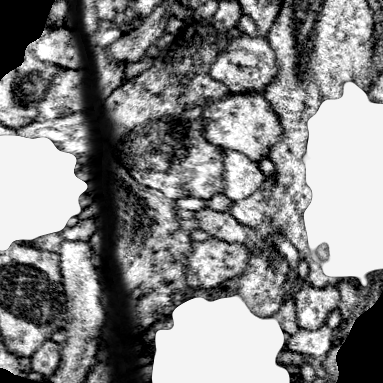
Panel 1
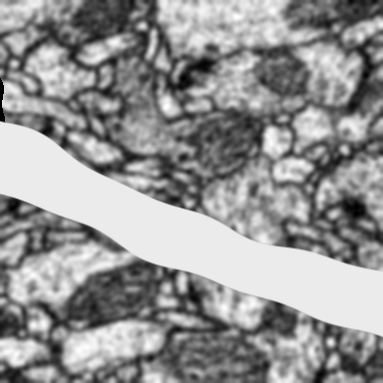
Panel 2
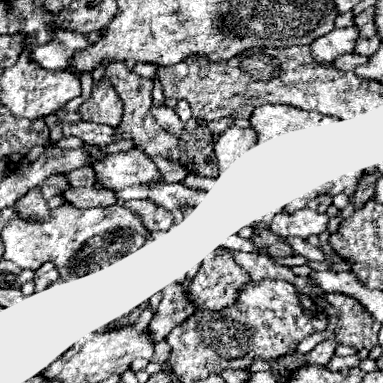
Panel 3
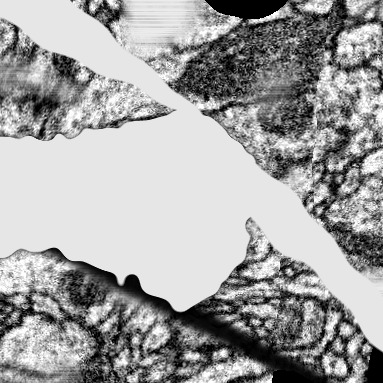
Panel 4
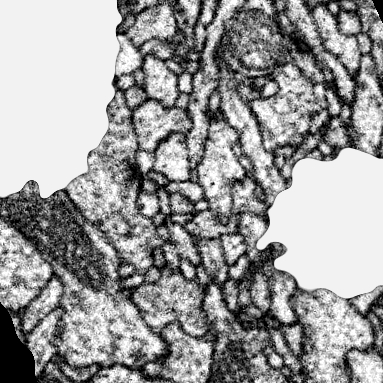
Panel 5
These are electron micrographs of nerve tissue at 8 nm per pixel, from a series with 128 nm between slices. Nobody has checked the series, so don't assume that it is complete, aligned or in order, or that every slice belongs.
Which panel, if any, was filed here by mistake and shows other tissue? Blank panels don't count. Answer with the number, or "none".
1

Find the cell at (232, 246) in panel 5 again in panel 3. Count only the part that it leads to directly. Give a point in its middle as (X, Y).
(105, 198)

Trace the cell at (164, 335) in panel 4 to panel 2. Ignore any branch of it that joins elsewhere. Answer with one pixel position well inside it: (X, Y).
(126, 374)

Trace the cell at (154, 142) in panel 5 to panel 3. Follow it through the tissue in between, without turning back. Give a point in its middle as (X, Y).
(276, 124)

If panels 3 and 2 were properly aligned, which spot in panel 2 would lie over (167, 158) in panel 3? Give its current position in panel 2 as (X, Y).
(178, 152)

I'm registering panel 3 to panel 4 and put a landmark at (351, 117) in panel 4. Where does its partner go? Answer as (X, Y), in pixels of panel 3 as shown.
(320, 103)

